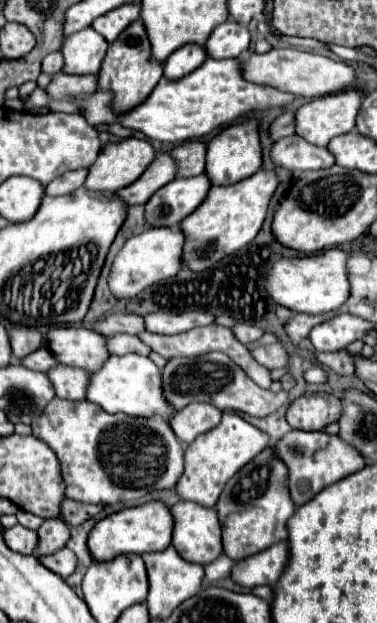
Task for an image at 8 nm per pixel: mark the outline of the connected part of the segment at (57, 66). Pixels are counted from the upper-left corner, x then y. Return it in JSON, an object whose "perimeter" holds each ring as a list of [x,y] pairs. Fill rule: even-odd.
{"perimeter":[[[56,51],[56,53],[50,53],[50,55],[44,57],[42,71],[44,73],[50,73],[50,75],[56,75],[56,73],[62,71],[62,65],[64,65],[64,57],[62,57],[60,51]]]}

